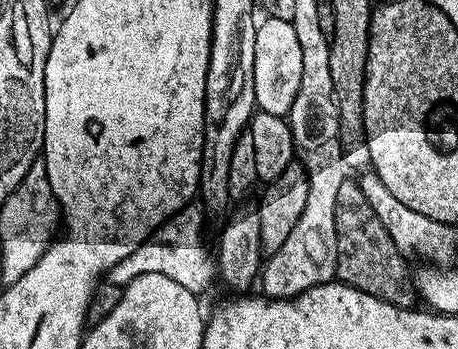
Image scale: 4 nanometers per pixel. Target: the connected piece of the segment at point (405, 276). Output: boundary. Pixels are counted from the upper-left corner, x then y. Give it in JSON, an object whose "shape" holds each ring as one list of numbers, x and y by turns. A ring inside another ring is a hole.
{"shape":[[345,179,337,191,335,204,335,277,344,285,357,291,365,291,378,301,388,301,390,305,412,304,413,289,409,284,409,269,403,263,404,254,395,246,389,231,381,227,377,211,369,203,365,191,361,191,358,180]]}

